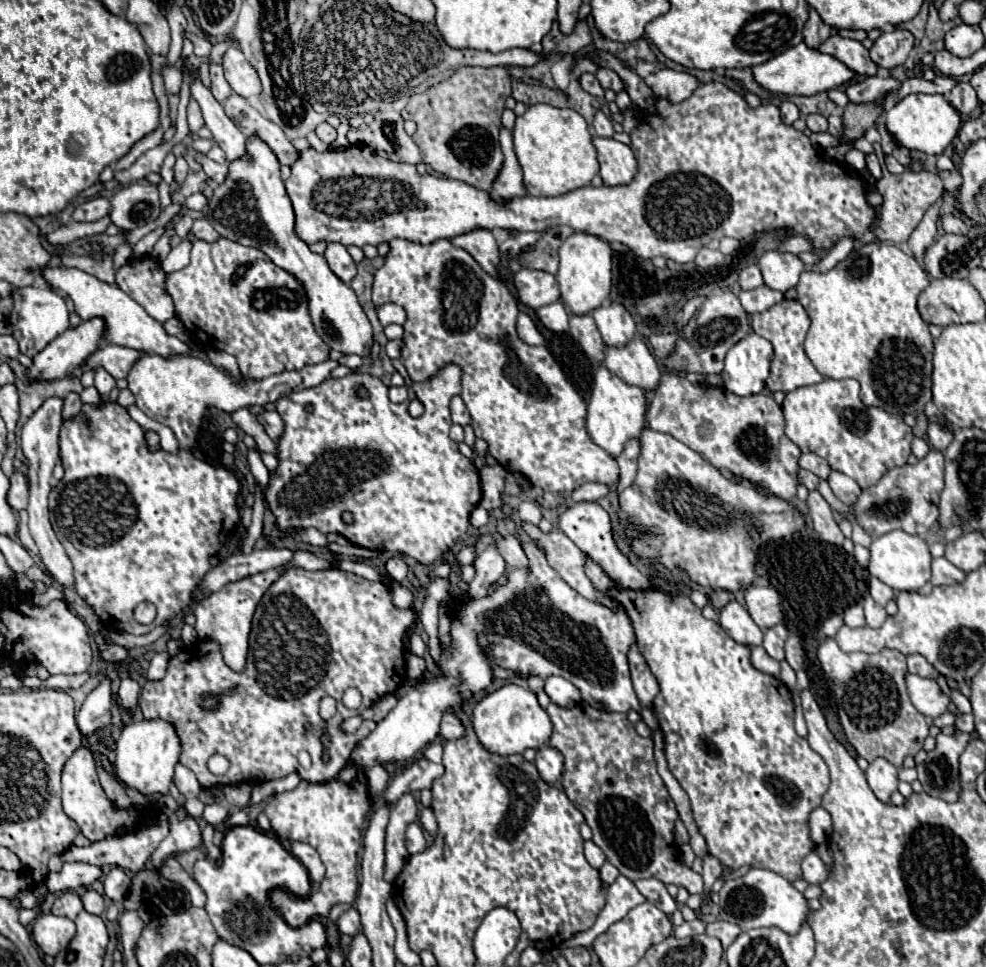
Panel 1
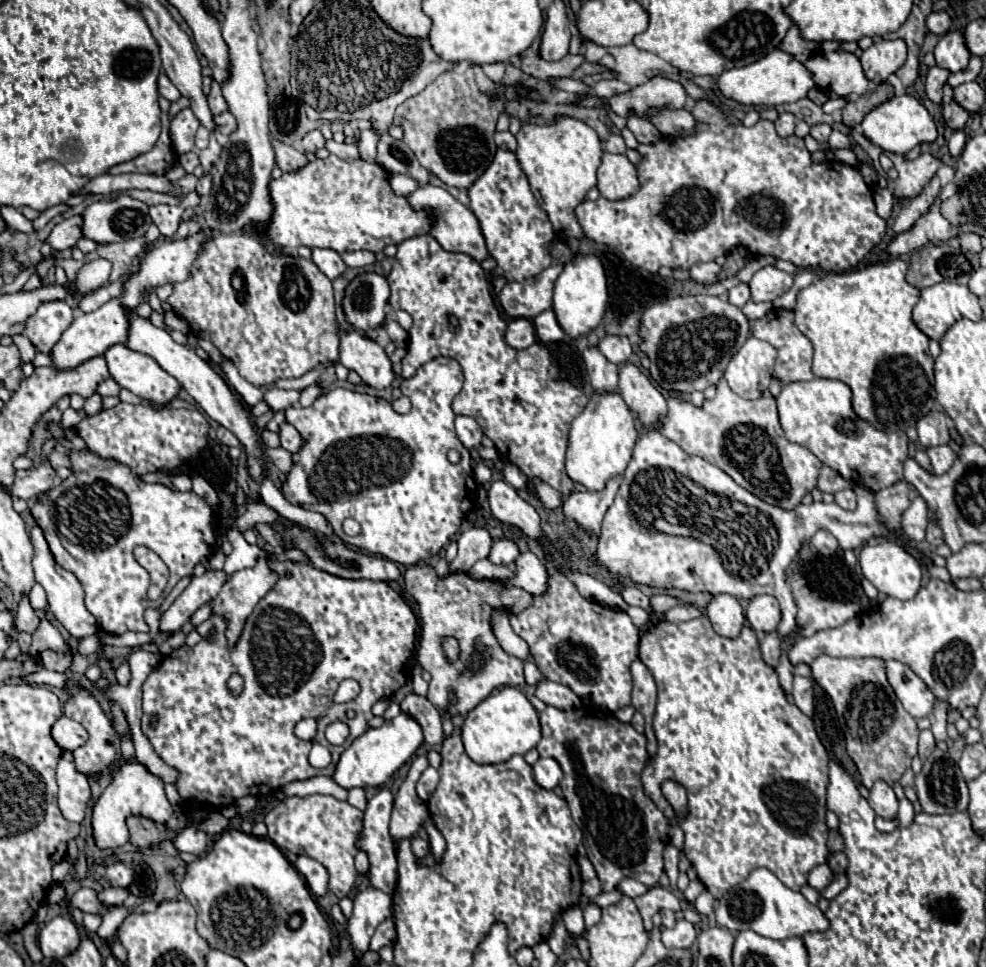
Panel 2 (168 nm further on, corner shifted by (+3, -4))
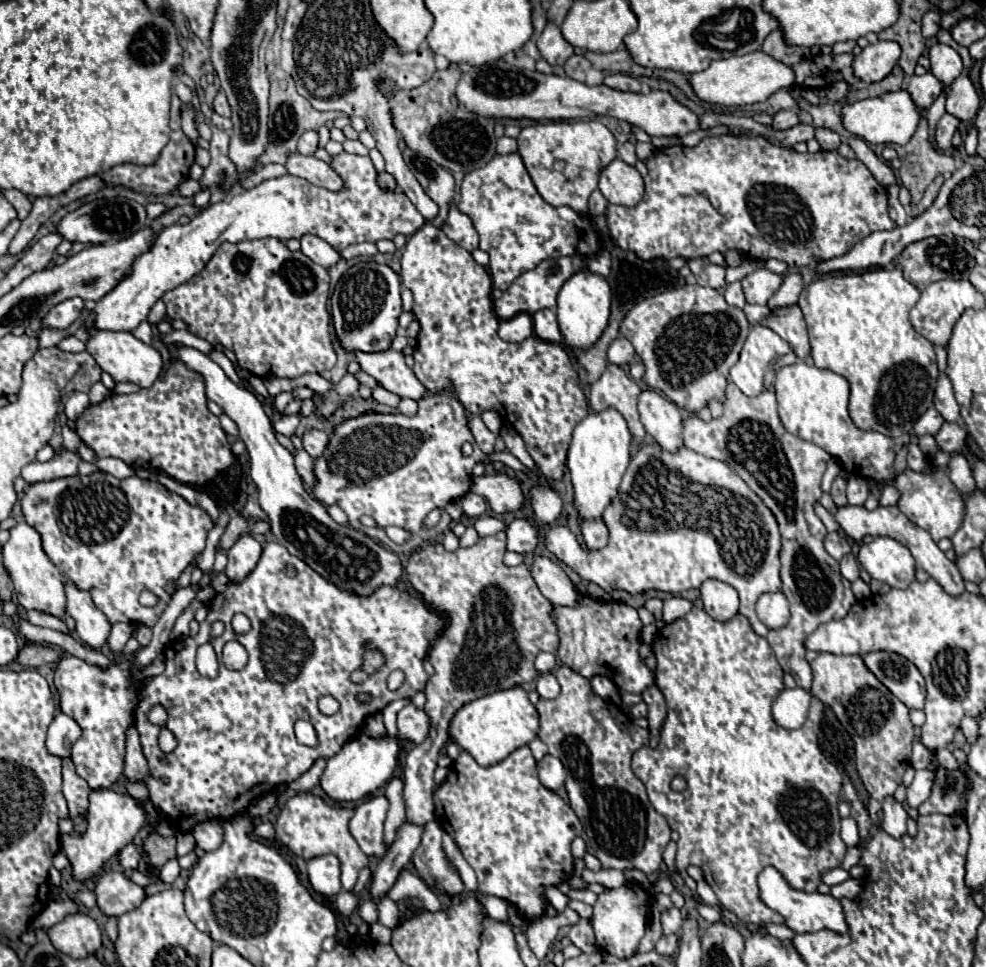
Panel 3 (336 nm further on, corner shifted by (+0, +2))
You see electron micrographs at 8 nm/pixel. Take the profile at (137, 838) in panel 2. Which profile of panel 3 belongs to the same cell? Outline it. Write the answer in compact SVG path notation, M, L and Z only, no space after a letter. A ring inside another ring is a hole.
M151 833L145 839L145 853L149 857L149 865L159 871L169 859L175 857L175 837L161 837L157 833Z

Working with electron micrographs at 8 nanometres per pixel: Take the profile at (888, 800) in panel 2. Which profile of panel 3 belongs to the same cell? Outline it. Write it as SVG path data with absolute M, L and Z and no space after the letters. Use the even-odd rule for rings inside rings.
M887 797L883 801L883 831L891 837L899 839L907 833L907 811L901 803L897 803L893 797Z

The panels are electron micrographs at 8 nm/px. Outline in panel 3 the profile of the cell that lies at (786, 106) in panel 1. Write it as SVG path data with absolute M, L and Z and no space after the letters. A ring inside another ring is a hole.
M785 109L785 111L775 113L771 127L773 127L773 129L791 129L791 127L793 127L793 125L797 125L797 123L799 123L797 113L795 113L795 111Z

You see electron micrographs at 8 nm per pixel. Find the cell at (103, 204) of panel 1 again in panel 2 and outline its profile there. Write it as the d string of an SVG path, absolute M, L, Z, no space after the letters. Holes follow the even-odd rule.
M72 215L68 219L64 219L62 223L58 223L50 237L48 243L52 245L52 249L70 249L76 245L76 241L82 237L82 217L80 215Z

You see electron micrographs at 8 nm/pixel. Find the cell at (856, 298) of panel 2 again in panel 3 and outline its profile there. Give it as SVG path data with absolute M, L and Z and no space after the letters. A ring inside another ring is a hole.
M899 267L873 269L863 273L823 275L809 283L799 295L799 307L805 315L811 359L815 367L829 369L845 377L851 385L849 415L861 431L877 431L887 437L901 437L913 431L913 423L933 405L937 385L937 363L933 345L921 337L909 323L909 311L919 299L919 289L913 287Z

